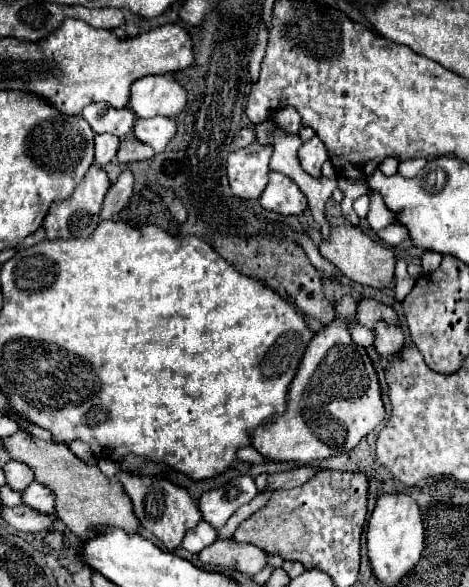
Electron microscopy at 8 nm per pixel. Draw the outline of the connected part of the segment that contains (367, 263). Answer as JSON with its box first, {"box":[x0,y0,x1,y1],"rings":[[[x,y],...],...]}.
{"box":[319,226,397,288],"rings":[[[335,226],[331,230],[331,238],[327,242],[321,242],[319,252],[323,258],[327,258],[331,264],[335,264],[353,282],[359,282],[359,284],[371,286],[371,288],[385,288],[393,282],[395,262],[397,262],[393,250],[371,240],[367,234],[363,234],[355,226]]]}

